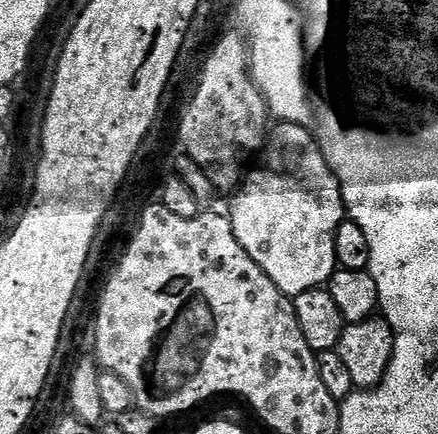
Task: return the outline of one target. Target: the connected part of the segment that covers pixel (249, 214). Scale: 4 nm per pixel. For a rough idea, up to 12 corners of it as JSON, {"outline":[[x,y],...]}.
{"outline":[[312,137],[250,169],[227,217],[283,293],[324,287],[341,185]]}

